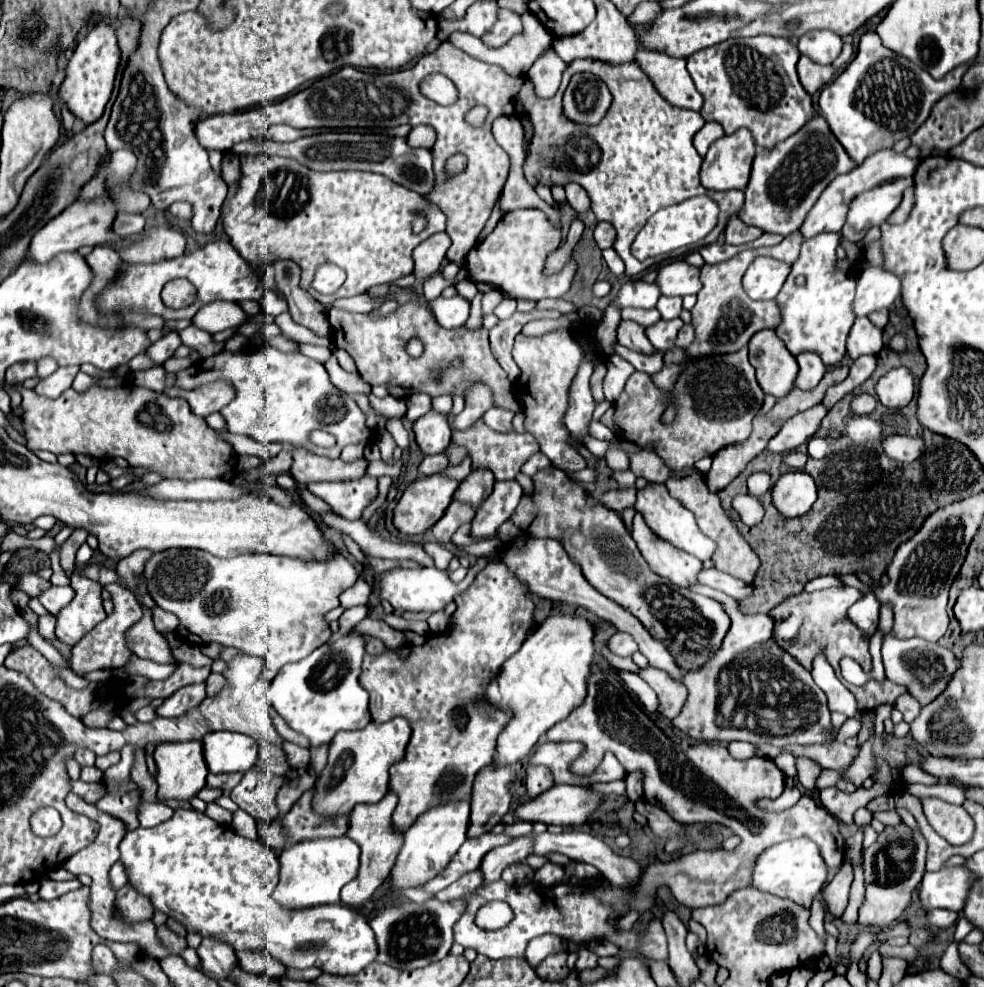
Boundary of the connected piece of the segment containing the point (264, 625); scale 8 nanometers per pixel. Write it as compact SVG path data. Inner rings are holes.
M170 549L154 553L142 577L156 605L178 617L180 639L194 645L216 641L258 655L266 661L262 679L270 683L272 671L310 655L332 635L322 615L338 607L340 593L358 579L356 567L340 551L332 556L322 563L266 553L220 559L198 549Z

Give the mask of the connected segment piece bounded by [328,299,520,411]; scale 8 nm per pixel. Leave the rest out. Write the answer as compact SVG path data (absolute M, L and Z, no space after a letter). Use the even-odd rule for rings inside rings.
M426 299L408 301L398 305L394 313L388 315L360 315L344 309L330 309L328 319L332 325L332 341L336 347L346 349L354 359L358 373L370 385L386 385L394 397L408 397L416 391L428 393L430 397L442 393L460 393L474 383L484 381L494 391L494 405L510 411L520 411L520 405L514 397L514 385L508 381L504 369L490 353L488 331L486 329L444 329L436 323L432 307ZM418 337L424 341L426 351L422 357L412 359L406 353L406 341ZM454 359L462 359L460 367L452 367Z

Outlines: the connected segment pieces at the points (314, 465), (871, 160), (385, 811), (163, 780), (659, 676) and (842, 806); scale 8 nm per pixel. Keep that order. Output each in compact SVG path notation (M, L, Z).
M294 449L294 465L290 469L292 477L300 485L308 485L314 481L352 481L360 479L366 473L368 461L358 459L354 463L344 463L340 459L318 457L302 449Z
M892 147L890 149L882 149L874 155L870 155L862 165L858 165L856 169L852 169L850 173L846 175L838 175L826 189L824 193L820 195L820 199L816 201L816 205L812 207L812 211L808 213L804 225L800 227L800 235L802 235L802 241L808 241L812 237L816 237L818 233L824 233L824 231L834 231L838 233L846 221L846 213L848 213L848 203L850 199L854 199L854 195L866 191L866 189L872 189L884 181L890 181L890 179L898 179L898 177L912 177L914 171L916 171L916 165L918 161L916 159L910 159L906 157L904 153L898 153L894 151Z
M390 789L386 793L386 797L374 805L368 805L368 803L362 803L362 805L356 805L350 813L350 827L346 831L346 835L350 839L354 839L362 853L360 853L360 871L358 871L358 877L354 881L350 881L344 889L342 889L342 901L350 907L358 907L362 905L366 899L370 899L370 895L384 883L384 879L390 875L392 867L394 867L394 861L396 861L396 855L398 855L398 849L402 849L402 839L404 839L404 833L398 833L394 827L392 827L392 813L394 813L394 807L398 803L398 797L396 793Z
M182 741L182 743L162 743L154 749L154 761L158 767L158 797L160 799L184 799L194 797L204 785L208 767L204 761L202 741Z
M646 667L638 675L658 693L658 699L660 699L658 711L668 719L674 719L682 711L688 699L686 685L680 681L674 681L666 671L656 667Z
M874 783L872 789L856 789L854 793L842 793L836 787L826 787L820 791L822 805L840 821L852 823L852 815L858 807L864 807L868 801L872 801L878 795L891 794L903 789L902 783Z

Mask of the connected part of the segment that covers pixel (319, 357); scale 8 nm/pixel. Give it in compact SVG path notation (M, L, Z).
M303 343L298 344L298 351L304 353L304 355L308 355L308 357L312 357L312 359L315 359L316 361L320 361L320 363L326 363L326 361L330 359L330 355L332 355L332 351L330 351L328 347Z

